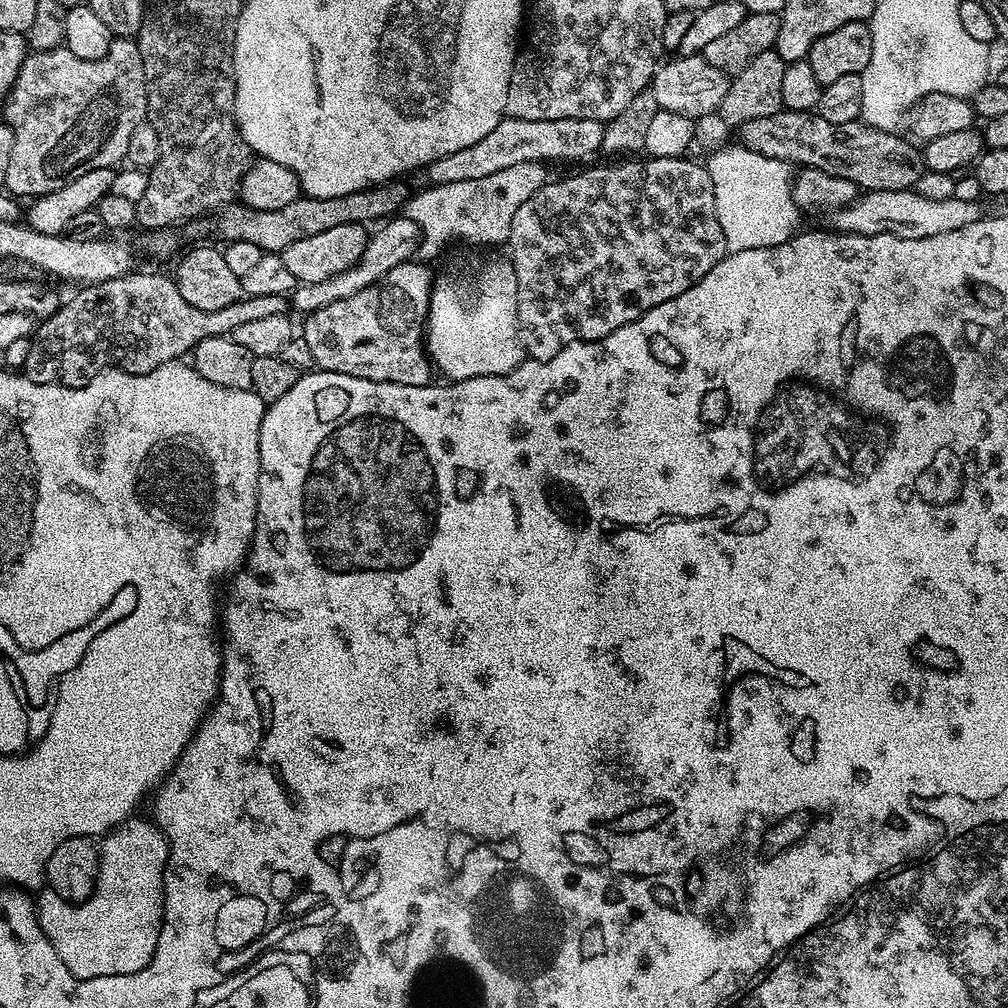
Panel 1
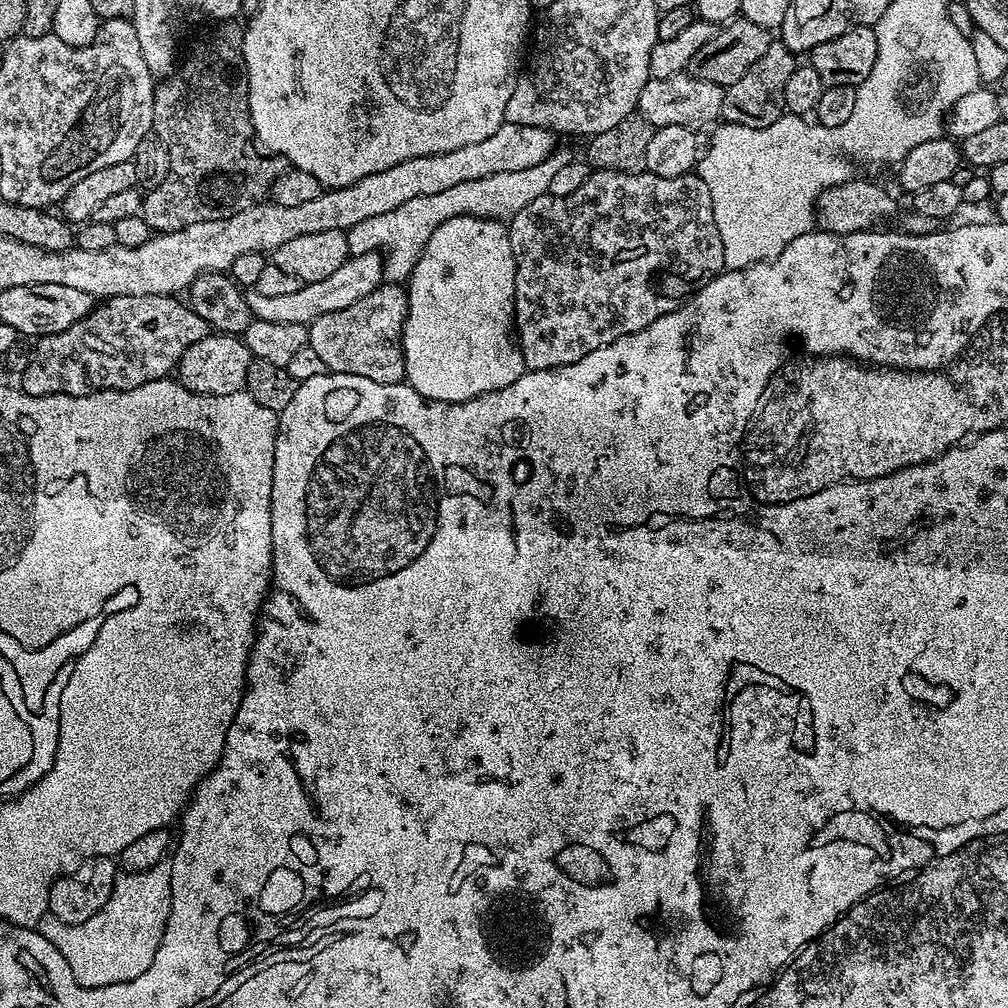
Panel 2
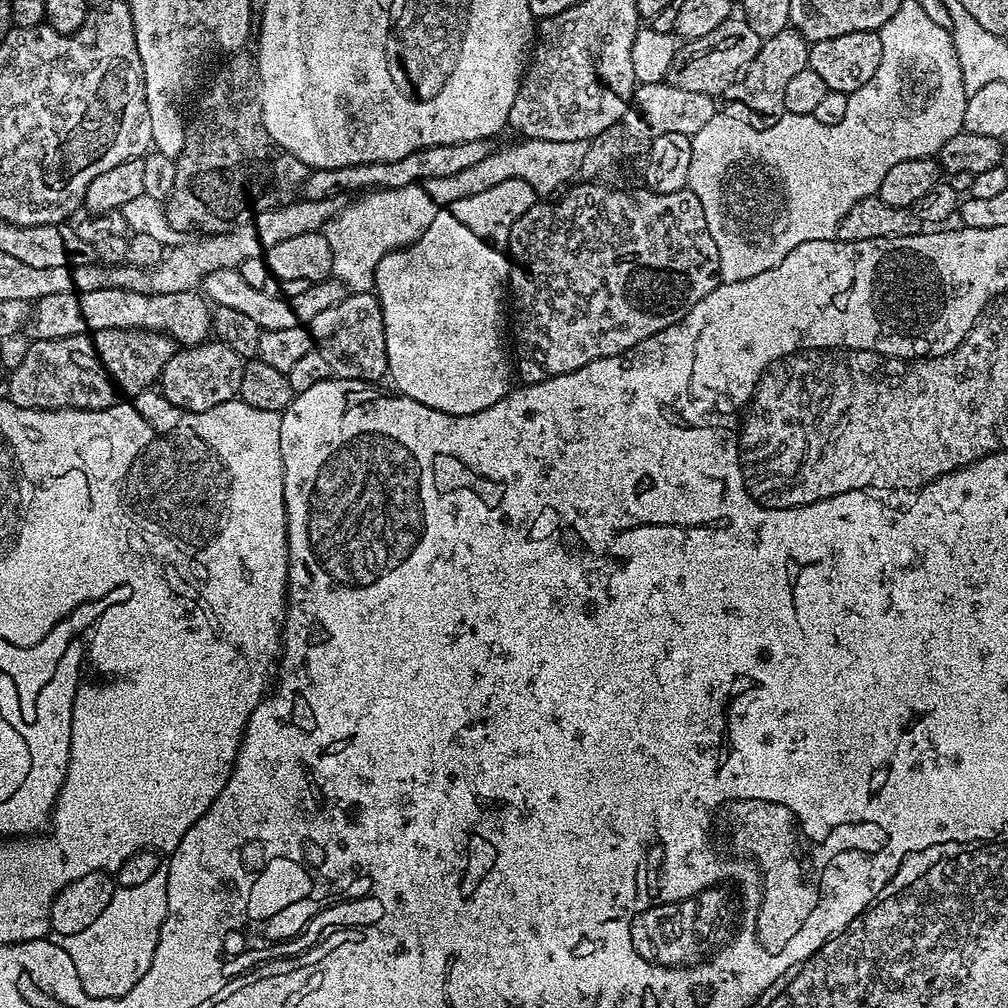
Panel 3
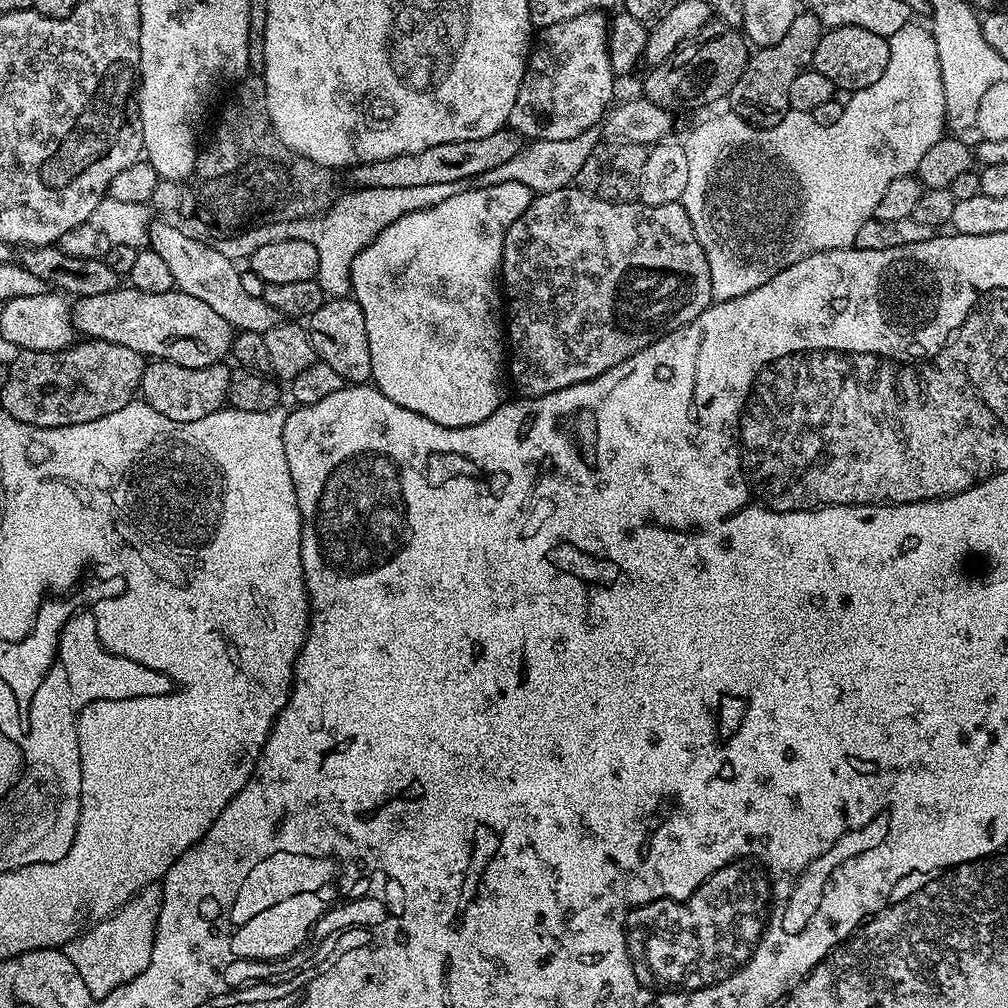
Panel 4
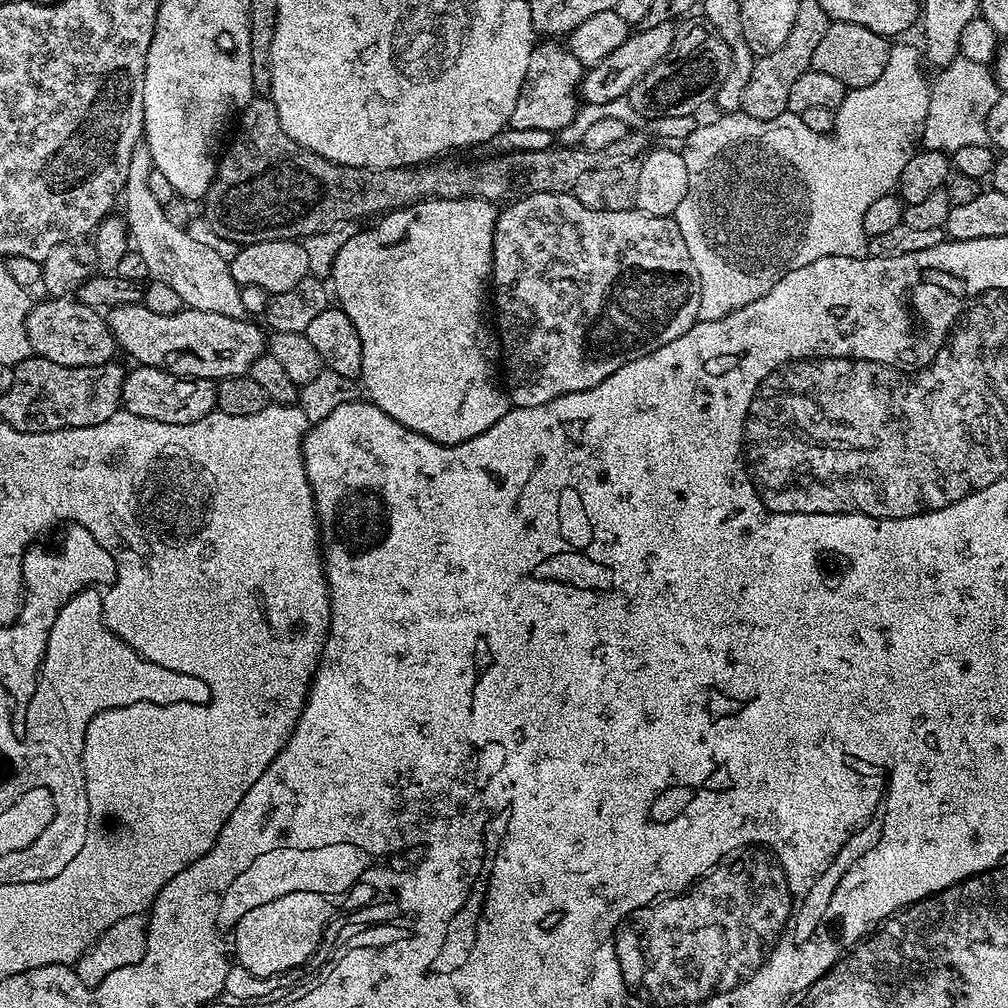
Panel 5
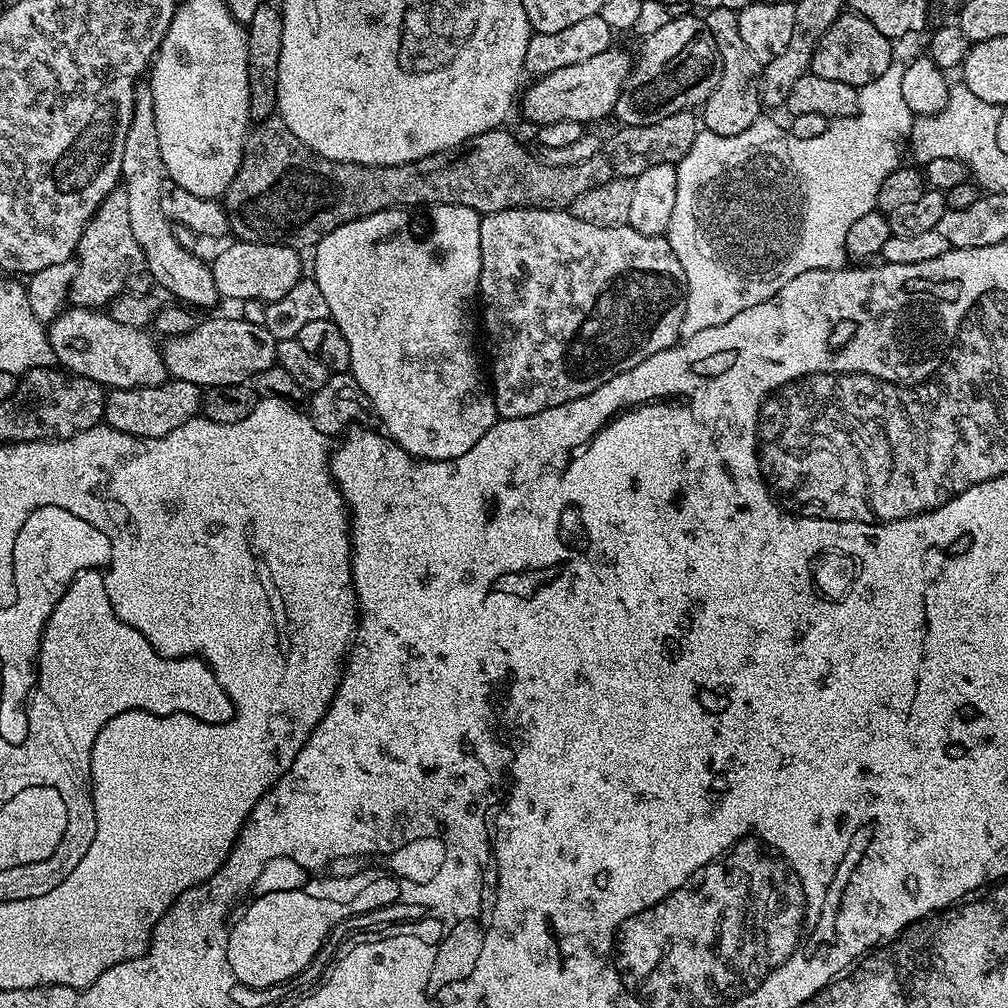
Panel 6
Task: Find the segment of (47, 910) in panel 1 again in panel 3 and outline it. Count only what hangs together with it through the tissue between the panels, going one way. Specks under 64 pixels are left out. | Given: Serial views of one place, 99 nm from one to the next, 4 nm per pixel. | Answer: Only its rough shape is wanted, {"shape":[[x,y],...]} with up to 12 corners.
{"shape":[[168,872],[58,943],[90,1000],[130,994],[166,922]]}

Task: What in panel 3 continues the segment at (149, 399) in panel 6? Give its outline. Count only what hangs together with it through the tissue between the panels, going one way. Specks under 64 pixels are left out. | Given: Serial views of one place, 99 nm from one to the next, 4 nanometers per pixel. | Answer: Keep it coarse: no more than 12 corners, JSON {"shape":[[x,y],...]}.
{"shape":[[205,342],[162,366],[158,391],[187,412],[237,399],[245,357]]}

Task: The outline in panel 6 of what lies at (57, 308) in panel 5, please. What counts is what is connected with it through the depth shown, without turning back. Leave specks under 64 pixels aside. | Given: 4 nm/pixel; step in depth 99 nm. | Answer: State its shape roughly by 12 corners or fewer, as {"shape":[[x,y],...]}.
{"shape":[[107,311],[47,325],[56,364],[105,389],[169,379],[161,345]]}

